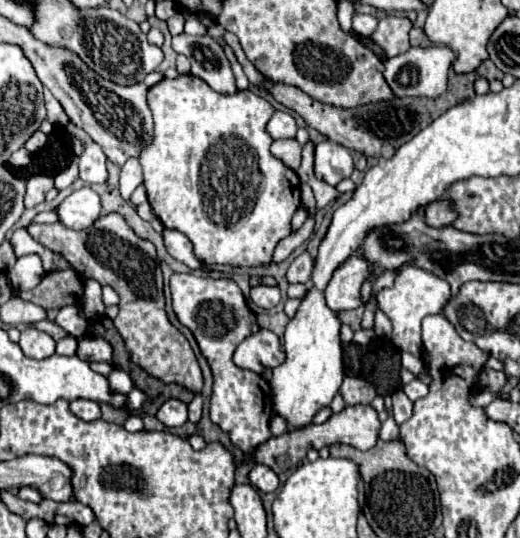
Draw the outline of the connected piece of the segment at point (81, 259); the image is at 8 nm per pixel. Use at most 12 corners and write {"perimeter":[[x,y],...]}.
{"perimeter":[[123,222],[27,230],[81,278],[109,284],[135,364],[203,390],[187,338],[165,314],[157,250]]}

